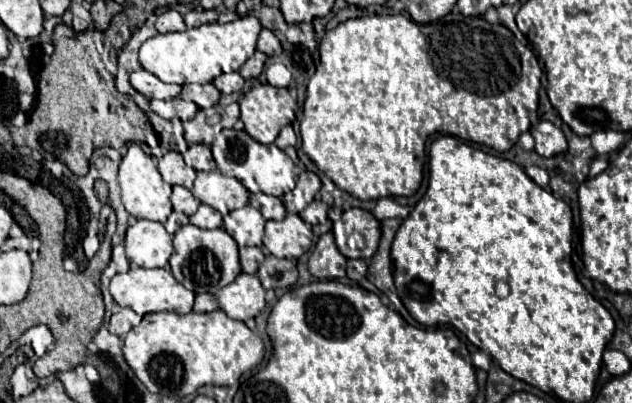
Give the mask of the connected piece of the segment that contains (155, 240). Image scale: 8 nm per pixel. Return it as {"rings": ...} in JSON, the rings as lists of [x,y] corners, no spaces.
{"rings":[[[137,219],[125,233],[125,253],[137,267],[165,267],[173,253],[173,237],[161,223]]]}

